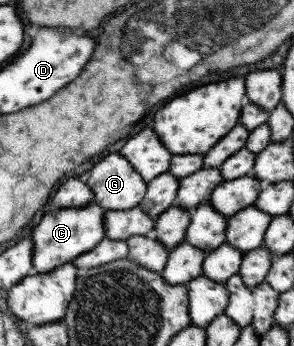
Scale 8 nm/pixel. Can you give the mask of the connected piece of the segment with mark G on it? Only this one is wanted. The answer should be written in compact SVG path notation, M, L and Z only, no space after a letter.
M109 153L94 164L85 184L94 195L94 204L103 212L138 207L146 192L146 182L119 153Z

